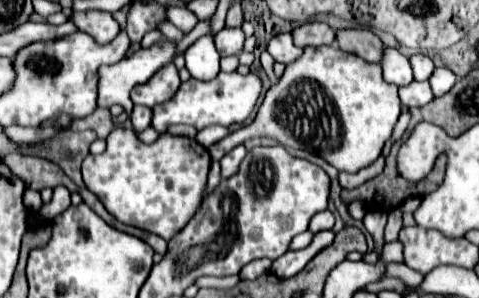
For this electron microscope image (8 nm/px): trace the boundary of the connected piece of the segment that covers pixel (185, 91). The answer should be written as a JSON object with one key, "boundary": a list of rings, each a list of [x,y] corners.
{"boundary":[[[219,73],[213,81],[197,81],[197,79],[189,79],[181,85],[181,89],[177,91],[177,97],[173,97],[173,101],[165,103],[165,105],[157,105],[157,109],[153,109],[153,123],[151,127],[157,133],[165,133],[169,125],[191,125],[197,131],[209,127],[209,125],[223,125],[229,127],[233,123],[243,123],[253,109],[257,107],[257,101],[263,93],[263,83],[255,73],[249,75],[239,75],[235,73]]]}

